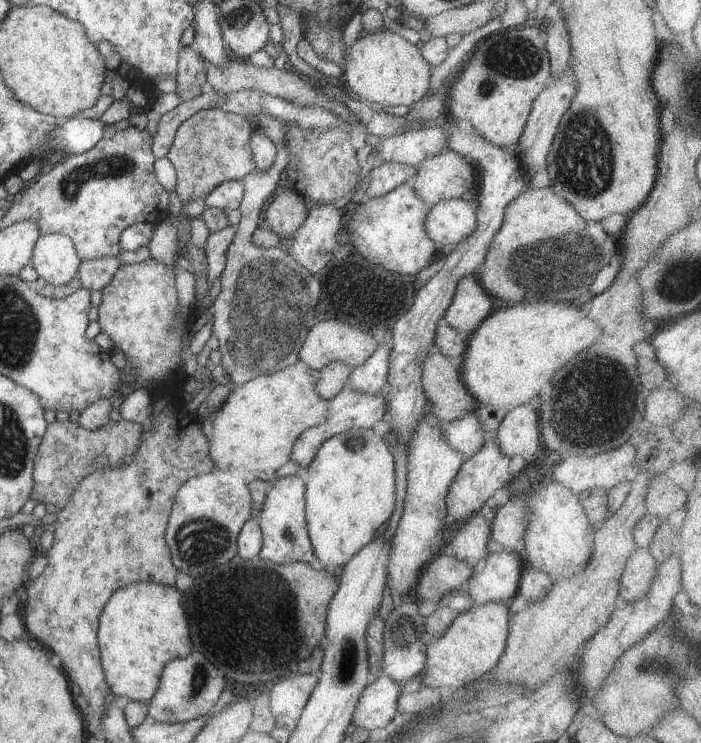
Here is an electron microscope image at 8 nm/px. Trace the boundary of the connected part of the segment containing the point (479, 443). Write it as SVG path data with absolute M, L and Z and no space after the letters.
M475 413L460 420L448 422L446 428L442 430L442 434L444 434L446 442L454 450L458 450L465 459L472 458L489 439L482 422L478 420L478 416Z

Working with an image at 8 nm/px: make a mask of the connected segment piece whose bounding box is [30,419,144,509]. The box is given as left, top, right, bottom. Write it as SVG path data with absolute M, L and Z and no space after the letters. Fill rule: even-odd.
M55 419L48 425L46 434L38 446L38 454L34 458L34 486L30 499L38 503L54 504L56 508L63 509L72 492L92 472L100 472L104 468L124 468L132 462L138 446L142 444L144 425L134 422L108 421L98 430L86 430L74 422L60 422Z

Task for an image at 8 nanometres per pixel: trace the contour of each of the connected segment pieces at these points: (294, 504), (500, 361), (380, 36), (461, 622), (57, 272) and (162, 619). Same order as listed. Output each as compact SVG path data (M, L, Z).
M296 475L275 478L271 483L272 488L269 489L263 507L256 516L263 534L258 556L279 565L303 562L314 566L318 560L306 524L306 484Z
M562 301L534 302L534 304L521 302L510 308L500 308L490 314L469 337L466 337L466 352L459 363L462 382L479 404L511 409L525 405L539 396L542 386L547 386L548 383L550 385L554 372L560 366L564 366L580 350L590 348L602 334L602 326L596 320L588 318L586 312L581 310L580 304L576 308Z
M392 27L373 31L348 49L344 58L341 78L347 90L351 90L360 101L375 103L385 109L404 105L411 108L429 92L432 74L431 65L424 60L421 50L406 41Z
M509 603L475 604L472 610L457 616L440 638L428 639L426 668L400 687L398 711L412 716L420 715L436 706L443 699L444 692L468 686L496 668L506 648L510 616Z
M50 233L36 241L30 263L40 279L64 286L78 276L81 258L69 236Z
M134 582L115 590L102 609L97 639L106 682L114 695L122 701L152 700L166 664L192 650L182 594L175 586L150 582Z

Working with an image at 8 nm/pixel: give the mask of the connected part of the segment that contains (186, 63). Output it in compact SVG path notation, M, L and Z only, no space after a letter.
M188 45L180 50L176 79L177 93L183 102L202 95L201 88L207 82L205 60Z

